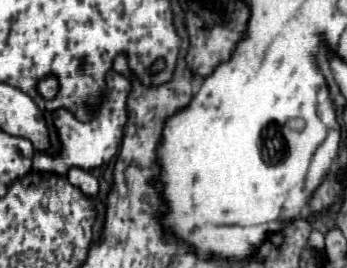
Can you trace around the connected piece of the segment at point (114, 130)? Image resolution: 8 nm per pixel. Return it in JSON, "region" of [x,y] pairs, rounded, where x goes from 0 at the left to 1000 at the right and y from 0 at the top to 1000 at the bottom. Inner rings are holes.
{"region":[[[317,261],[305,276],[305,336],[288,366],[288,388],[277,396],[277,425],[254,455],[225,448],[190,403],[167,403],[156,418],[156,470],[167,478],[167,515],[179,537],[173,567],[161,582],[144,582],[133,567],[104,567],[98,604],[92,604],[92,634],[190,649],[207,619],[225,619],[236,634],[265,634],[265,627],[282,627],[282,619],[317,604],[340,575],[346,522],[357,507],[357,470],[369,455],[369,418],[363,418],[369,343],[375,343],[375,306],[352,276]]]}

